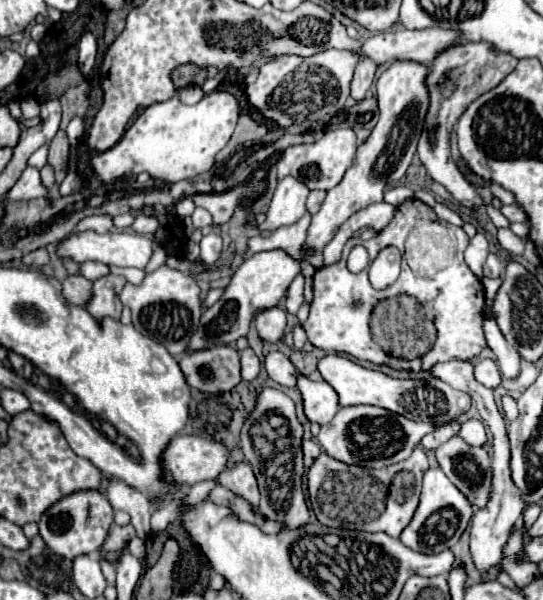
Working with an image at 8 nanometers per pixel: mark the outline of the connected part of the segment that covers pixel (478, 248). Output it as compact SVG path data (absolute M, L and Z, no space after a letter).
M476 234L474 238L470 238L470 244L466 248L466 264L470 266L470 270L482 278L482 266L486 262L486 256L488 256L488 240L484 234Z

